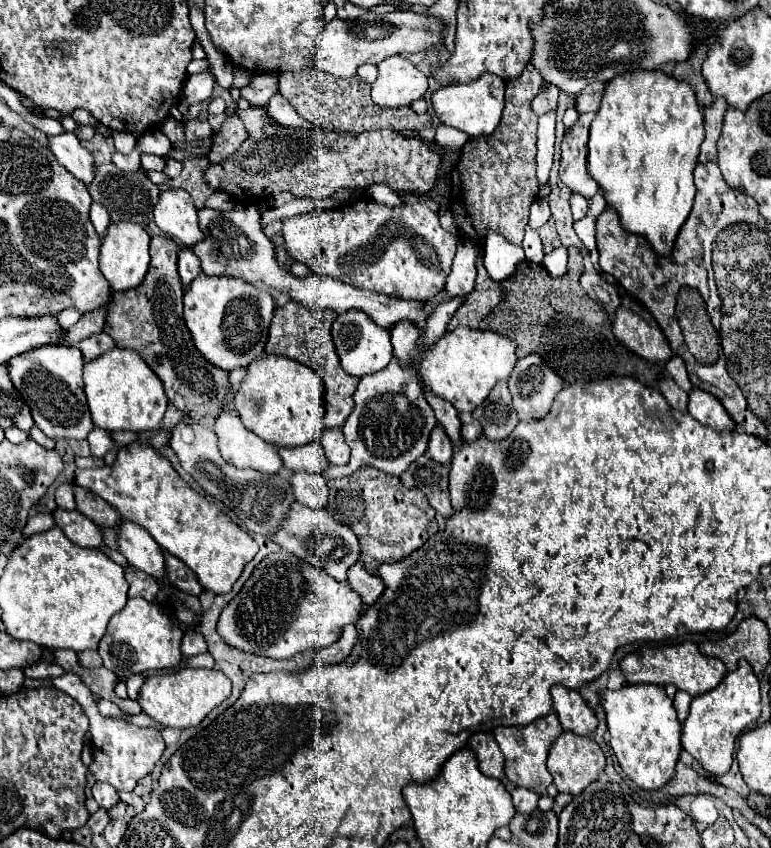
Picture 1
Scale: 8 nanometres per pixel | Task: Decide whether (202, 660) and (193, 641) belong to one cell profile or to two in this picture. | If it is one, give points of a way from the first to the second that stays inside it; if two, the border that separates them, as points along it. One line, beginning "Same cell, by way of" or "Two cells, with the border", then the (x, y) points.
Two cells, with the border (183, 656), (197, 656), (198, 654), (203, 654), (207, 651)

